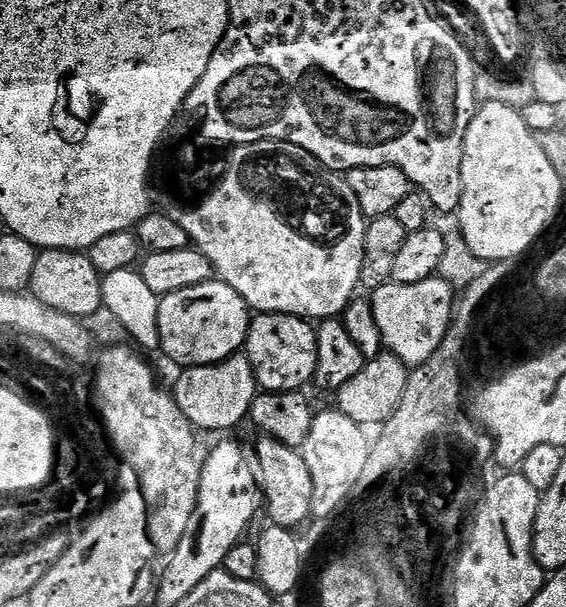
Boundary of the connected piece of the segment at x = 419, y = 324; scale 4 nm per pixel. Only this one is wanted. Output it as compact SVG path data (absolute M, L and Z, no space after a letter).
M435 275L416 284L385 284L371 292L370 304L383 346L413 369L430 359L445 339L454 316L456 293L449 281Z

